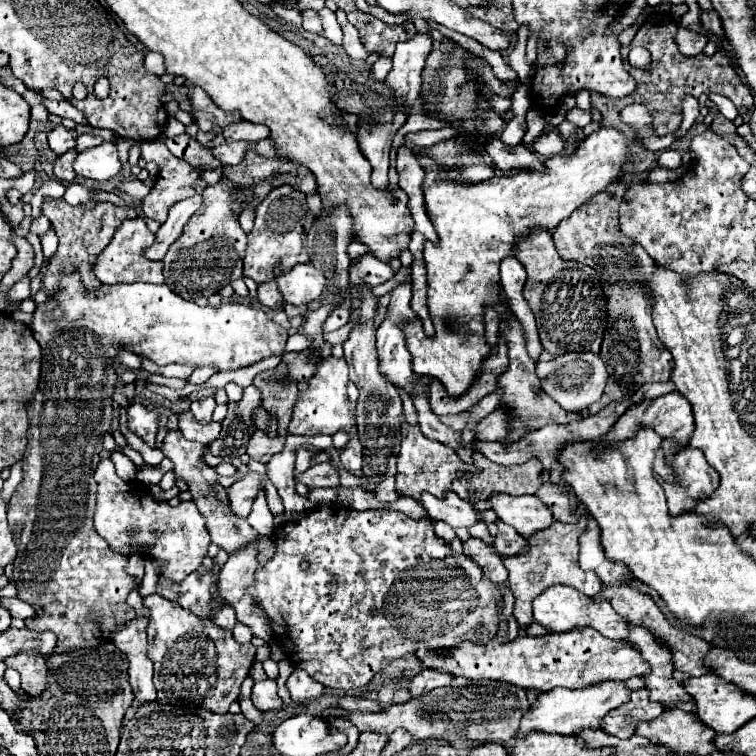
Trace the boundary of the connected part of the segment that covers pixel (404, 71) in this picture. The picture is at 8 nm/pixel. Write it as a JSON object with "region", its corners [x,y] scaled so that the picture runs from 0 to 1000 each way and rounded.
{"region":[[[550,45],[545,53],[524,58],[524,69],[519,77],[519,93],[508,106],[511,119],[516,119],[513,130],[521,135],[521,119],[545,119],[545,116],[556,116],[556,95],[561,90],[561,79],[563,71],[571,66],[571,50],[563,45]]]}

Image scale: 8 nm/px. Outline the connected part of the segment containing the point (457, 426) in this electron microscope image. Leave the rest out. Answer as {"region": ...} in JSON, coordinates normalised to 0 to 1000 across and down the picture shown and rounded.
{"region":[[[608,545],[603,550],[585,550],[582,553],[590,563],[595,563],[598,569],[614,569],[616,558],[619,558],[619,545]]]}

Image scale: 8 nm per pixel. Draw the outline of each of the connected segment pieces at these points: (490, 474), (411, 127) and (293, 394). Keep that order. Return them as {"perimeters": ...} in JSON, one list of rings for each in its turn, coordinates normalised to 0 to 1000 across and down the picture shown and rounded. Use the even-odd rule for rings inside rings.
{"perimeters":[[[[627,598],[624,601],[624,608],[627,608],[627,616],[632,619],[632,624],[630,627],[619,627],[616,624],[616,627],[606,630],[598,638],[598,648],[608,659],[614,659],[614,661],[643,661],[648,653],[661,653],[661,651],[680,653],[680,656],[685,656],[685,653],[706,653],[706,648],[717,640],[717,635],[714,635],[717,614],[714,614],[712,606],[701,606],[698,611],[688,614],[688,616],[680,616],[680,614],[677,616],[661,616],[656,611],[643,608],[640,601]]],[[[558,151],[541,152],[536,164],[522,177],[519,196],[526,197],[536,188],[536,180],[544,175],[557,172],[578,172],[595,167],[595,160],[583,156],[567,156]]],[[[368,481],[368,487],[347,492],[336,500],[336,511],[341,511],[347,516],[347,529],[349,529],[349,540],[362,545],[368,556],[384,556],[386,550],[386,540],[389,532],[394,526],[394,513],[392,508],[370,508],[362,505],[365,500],[373,500],[378,495],[378,484]]]]}

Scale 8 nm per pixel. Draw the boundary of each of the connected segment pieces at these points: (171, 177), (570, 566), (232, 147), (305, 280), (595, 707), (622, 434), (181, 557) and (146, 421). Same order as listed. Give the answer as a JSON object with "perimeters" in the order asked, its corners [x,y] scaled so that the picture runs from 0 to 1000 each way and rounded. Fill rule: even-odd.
{"perimeters":[[[[190,185],[185,188],[185,204],[188,196],[212,196],[206,204],[206,217],[210,222],[206,243],[198,251],[198,257],[188,265],[188,278],[193,288],[201,288],[214,296],[220,294],[225,272],[230,272],[243,262],[251,262],[259,254],[267,254],[272,243],[262,235],[259,222],[228,206],[217,190],[204,185]]],[[[770,683],[762,693],[730,693],[722,701],[706,704],[698,712],[698,728],[683,735],[664,735],[664,743],[672,754],[672,775],[680,783],[683,799],[680,799],[680,815],[688,825],[688,831],[696,831],[704,820],[704,794],[717,786],[730,772],[746,772],[765,778],[767,783],[778,783],[780,788],[791,786],[796,780],[796,767],[786,757],[772,757],[765,749],[765,712],[767,704],[775,704],[778,685]]],[[[304,188],[304,190],[294,190],[280,196],[280,204],[296,217],[315,217],[320,214],[323,204],[325,204],[325,188]]],[[[407,347],[389,352],[384,360],[368,362],[365,376],[373,384],[378,399],[397,405],[421,397],[434,376],[434,368]]],[[[796,902],[775,913],[738,910],[738,913],[720,915],[717,923],[712,923],[712,929],[704,931],[701,944],[690,950],[690,968],[685,968],[685,974],[696,974],[698,968],[706,968],[706,966],[754,974],[770,963],[794,963],[794,950],[799,950],[804,939],[831,929],[831,921],[833,921],[833,913],[823,902]]],[[[896,517],[860,529],[860,532],[849,532],[849,534],[844,534],[844,537],[836,537],[828,548],[823,548],[823,550],[817,553],[817,558],[807,566],[807,571],[796,577],[796,587],[799,587],[799,590],[812,590],[812,587],[817,587],[817,585],[825,585],[825,582],[841,577],[847,566],[865,566],[876,579],[892,582],[897,593],[905,593],[905,590],[910,590],[910,579],[913,579],[913,574],[918,571],[915,537],[913,532],[907,530],[907,526]]],[[[132,608],[124,632],[130,638],[130,667],[124,677],[124,698],[127,704],[156,730],[175,733],[175,714],[169,712],[169,701],[183,701],[183,720],[190,722],[190,733],[204,735],[217,743],[217,765],[228,770],[241,770],[251,757],[262,754],[267,738],[272,735],[278,720],[272,693],[257,661],[241,661],[233,672],[222,664],[206,664],[192,648],[183,649],[183,643],[164,638],[153,622],[148,608]]],[[[177,529],[169,537],[169,566],[175,566],[198,593],[206,590],[206,571],[209,571],[209,545],[201,537],[190,537],[188,532]]]]}

